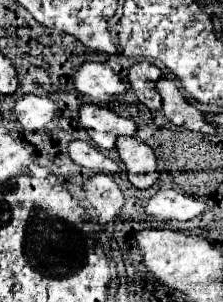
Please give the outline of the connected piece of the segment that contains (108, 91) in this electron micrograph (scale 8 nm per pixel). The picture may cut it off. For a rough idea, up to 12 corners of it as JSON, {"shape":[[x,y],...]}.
{"shape":[[87,62],[73,80],[83,96],[103,102],[127,92],[107,64]]}

